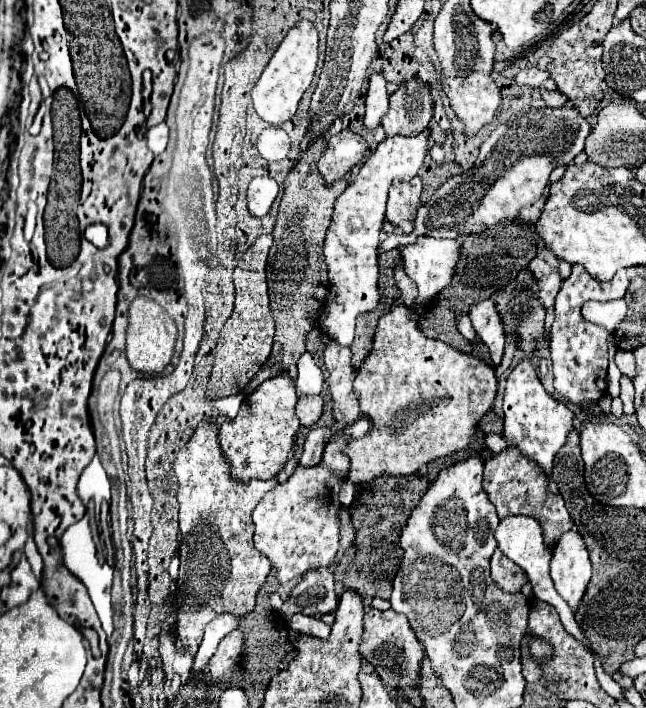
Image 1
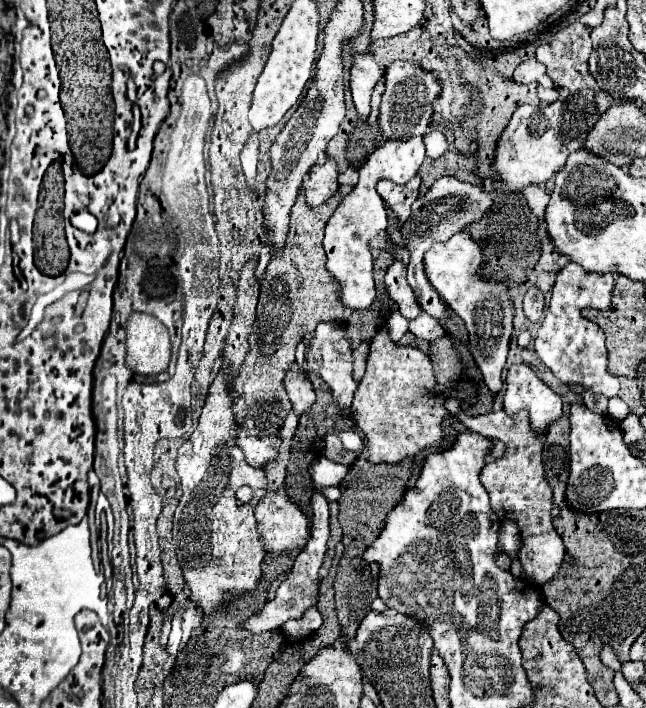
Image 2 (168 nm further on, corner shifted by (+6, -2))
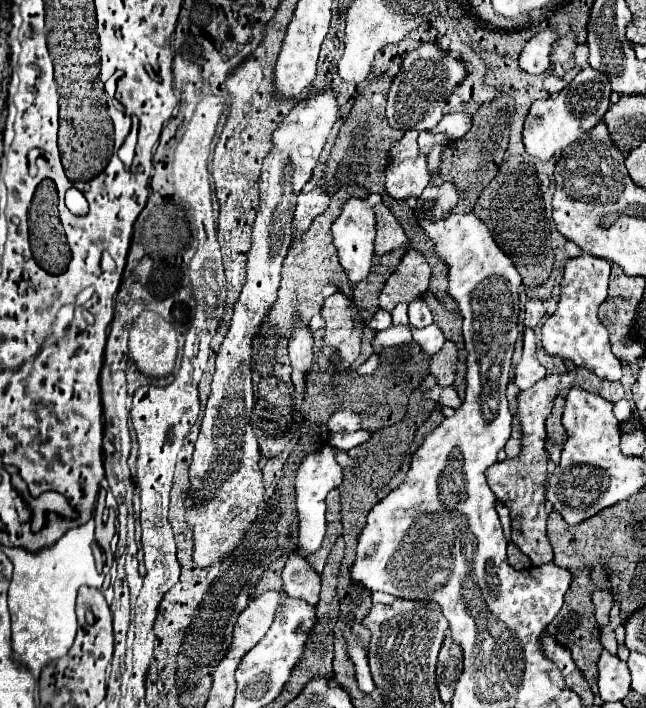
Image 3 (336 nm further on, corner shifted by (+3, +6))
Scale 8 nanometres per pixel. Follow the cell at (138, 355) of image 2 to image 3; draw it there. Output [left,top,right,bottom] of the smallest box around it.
[129,310,177,378]

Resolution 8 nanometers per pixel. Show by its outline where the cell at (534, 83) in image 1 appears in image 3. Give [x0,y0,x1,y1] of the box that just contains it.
[519,28,557,74]

